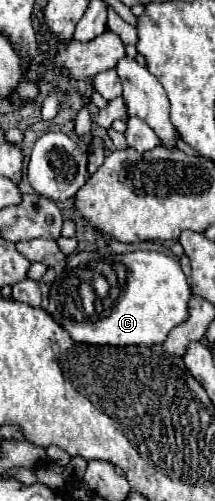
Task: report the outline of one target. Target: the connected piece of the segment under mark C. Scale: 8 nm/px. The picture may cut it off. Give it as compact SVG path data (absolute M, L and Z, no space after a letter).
M151 250L117 256L115 260L127 266L127 284L117 290L117 296L105 298L91 294L93 288L87 284L89 276L81 272L81 266L87 266L89 260L95 260L95 254L79 252L73 256L67 262L67 268L55 278L49 292L47 312L71 334L75 342L111 346L161 344L177 324L189 318L189 298L193 292L177 258Z

